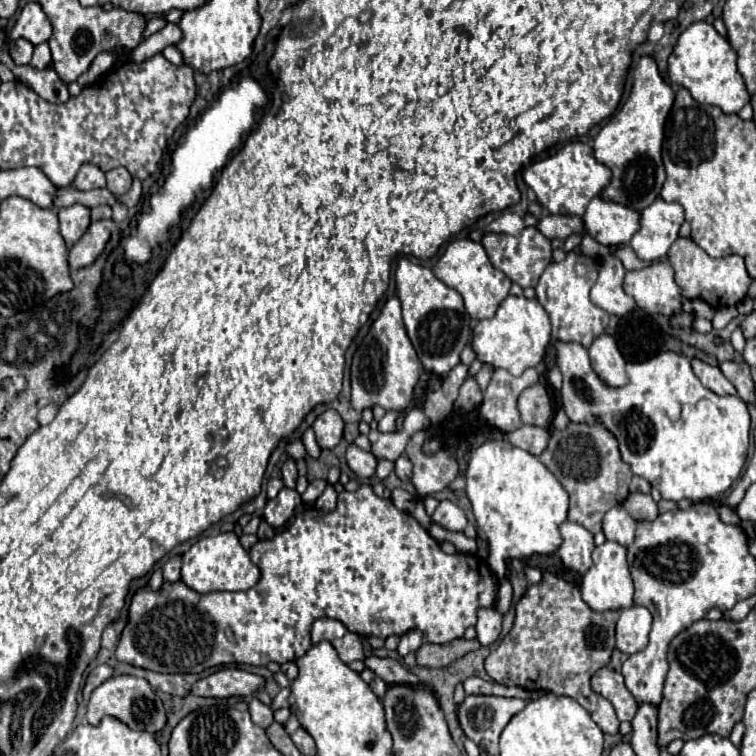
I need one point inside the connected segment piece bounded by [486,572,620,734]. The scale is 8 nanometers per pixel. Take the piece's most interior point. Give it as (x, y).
(557, 643)

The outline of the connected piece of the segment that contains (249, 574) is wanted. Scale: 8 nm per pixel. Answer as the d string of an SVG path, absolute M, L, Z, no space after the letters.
M222 532L218 536L200 538L184 556L182 556L182 582L196 592L240 592L252 588L260 580L258 566L252 564L248 552L242 548L234 532Z

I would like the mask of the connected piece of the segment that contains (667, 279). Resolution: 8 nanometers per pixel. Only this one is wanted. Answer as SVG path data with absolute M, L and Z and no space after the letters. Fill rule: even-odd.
M654 262L640 270L628 270L624 278L624 292L630 294L636 304L648 314L668 316L674 326L690 326L692 314L682 312L684 296L676 286L674 270L668 262ZM678 312L678 316L672 316Z

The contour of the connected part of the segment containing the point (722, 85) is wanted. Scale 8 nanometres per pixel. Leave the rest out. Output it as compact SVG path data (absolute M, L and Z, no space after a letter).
M694 22L680 34L674 52L668 58L668 78L678 86L688 88L696 102L718 106L724 114L736 114L750 100L744 78L740 78L736 70L736 52L708 22Z

